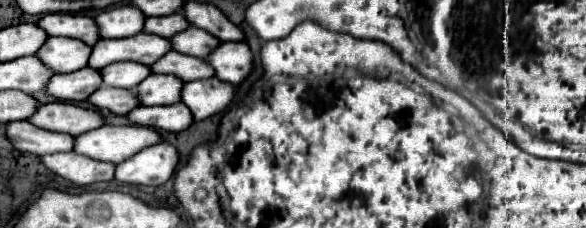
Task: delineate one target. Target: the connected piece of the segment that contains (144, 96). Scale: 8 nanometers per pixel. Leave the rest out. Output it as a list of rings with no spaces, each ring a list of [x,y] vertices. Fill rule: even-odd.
[[[150,74],[138,86],[138,98],[142,106],[162,106],[162,104],[176,104],[182,100],[182,80],[172,74]]]

